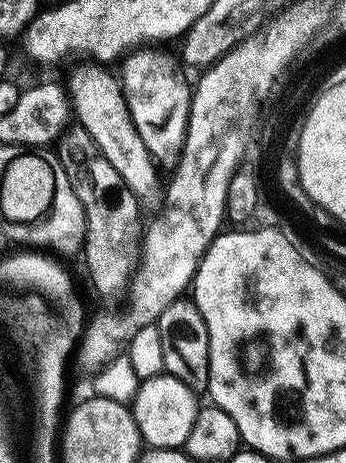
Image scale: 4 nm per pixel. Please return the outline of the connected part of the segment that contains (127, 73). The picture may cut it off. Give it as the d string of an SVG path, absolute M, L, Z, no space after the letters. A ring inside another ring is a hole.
M157 46L155 49L147 47L136 47L124 57L119 79L138 136L145 142L152 157L162 160L174 151L173 156L183 145L193 92L179 76L177 58L175 60L173 55L157 49Z

